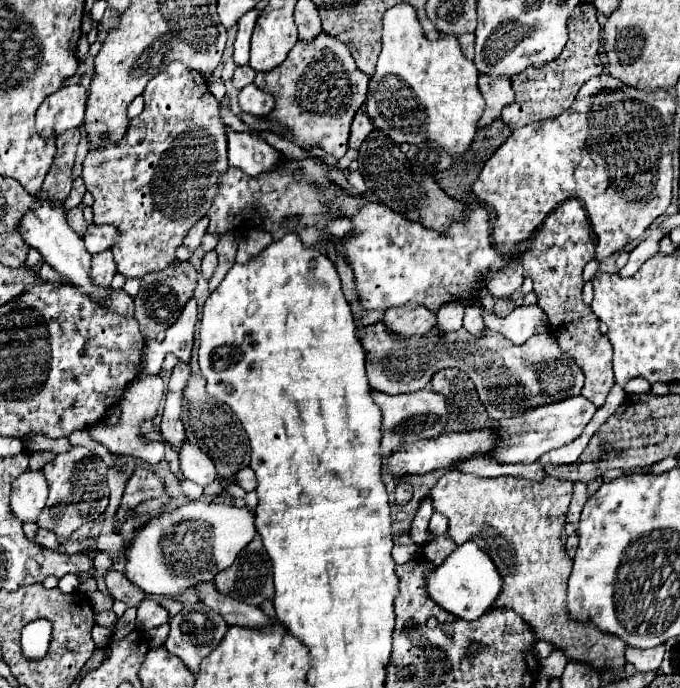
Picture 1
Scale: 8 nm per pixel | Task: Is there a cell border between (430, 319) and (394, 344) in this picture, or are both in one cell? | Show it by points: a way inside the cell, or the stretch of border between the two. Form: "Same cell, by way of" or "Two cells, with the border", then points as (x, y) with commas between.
Two cells, with the border (382, 320), (393, 333), (403, 337), (424, 335), (436, 328)

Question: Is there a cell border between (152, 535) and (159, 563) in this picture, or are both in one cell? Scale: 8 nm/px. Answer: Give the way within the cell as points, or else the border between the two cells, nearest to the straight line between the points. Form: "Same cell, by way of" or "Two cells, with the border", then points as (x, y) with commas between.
Same cell, by way of (152, 549)

